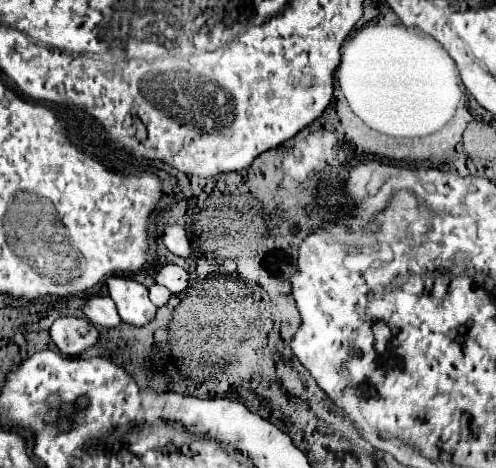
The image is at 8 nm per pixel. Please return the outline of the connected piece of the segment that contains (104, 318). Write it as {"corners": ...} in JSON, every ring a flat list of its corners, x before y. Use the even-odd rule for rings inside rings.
{"corners":[[93,296,85,306,85,316,95,326,117,328,121,324,121,316,117,314,115,302,109,296]]}

